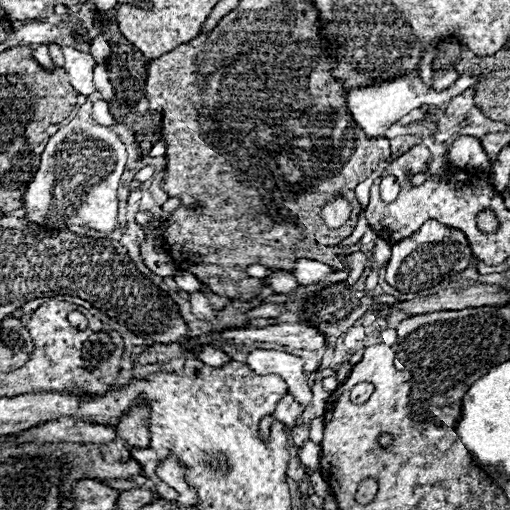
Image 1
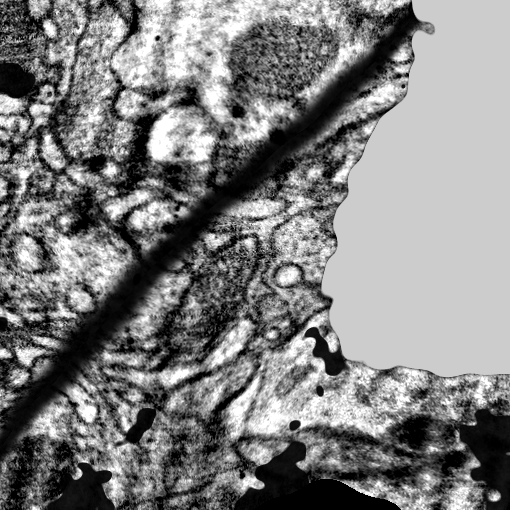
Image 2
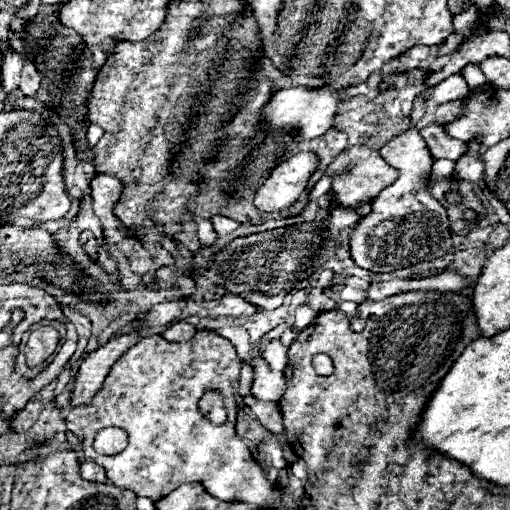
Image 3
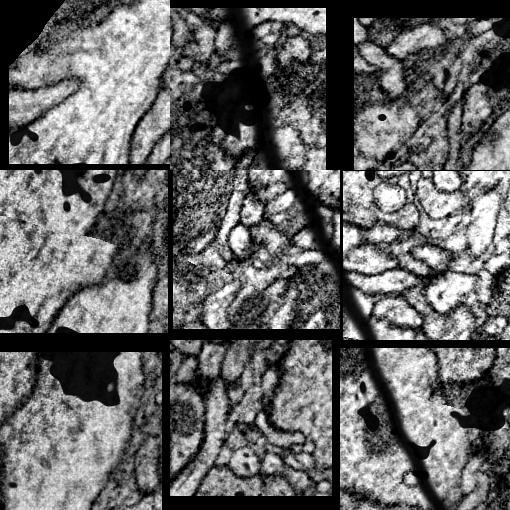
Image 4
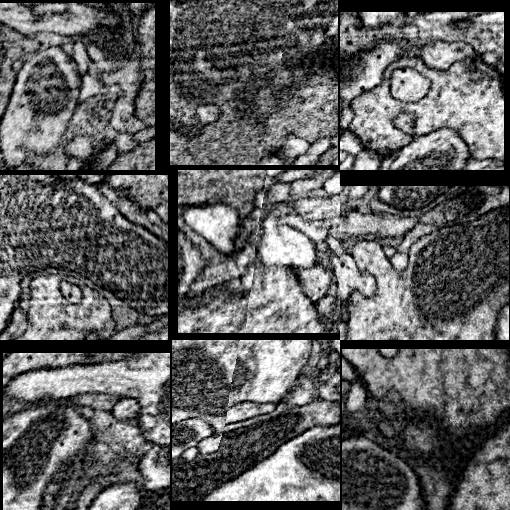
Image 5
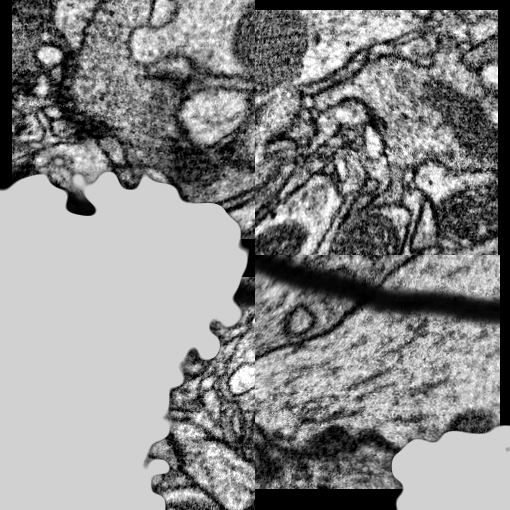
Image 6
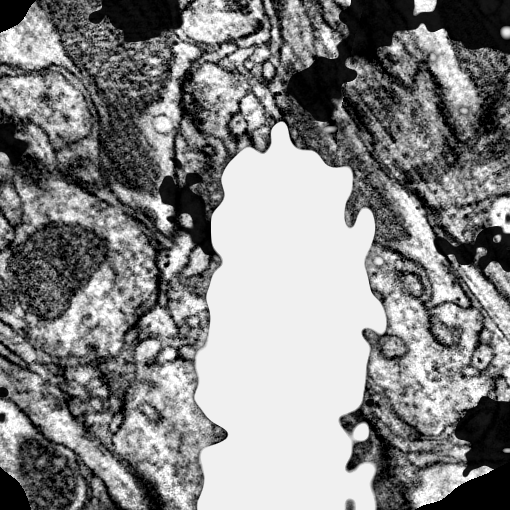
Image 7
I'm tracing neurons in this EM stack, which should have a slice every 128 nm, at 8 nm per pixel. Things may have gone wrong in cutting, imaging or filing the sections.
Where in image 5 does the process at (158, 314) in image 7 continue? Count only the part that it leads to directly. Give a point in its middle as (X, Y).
(315, 282)

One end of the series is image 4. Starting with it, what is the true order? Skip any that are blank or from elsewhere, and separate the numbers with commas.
4, 2, 6, 3, 1, 5, 7

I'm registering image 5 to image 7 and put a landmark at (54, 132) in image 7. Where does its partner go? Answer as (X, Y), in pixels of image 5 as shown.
(89, 323)

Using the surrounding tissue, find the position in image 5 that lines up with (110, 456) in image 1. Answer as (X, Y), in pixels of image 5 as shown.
(104, 419)

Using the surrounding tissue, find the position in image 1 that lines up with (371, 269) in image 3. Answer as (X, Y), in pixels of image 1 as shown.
(407, 288)

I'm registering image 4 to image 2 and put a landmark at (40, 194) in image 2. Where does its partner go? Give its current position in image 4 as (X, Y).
(406, 211)

